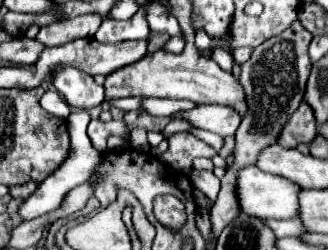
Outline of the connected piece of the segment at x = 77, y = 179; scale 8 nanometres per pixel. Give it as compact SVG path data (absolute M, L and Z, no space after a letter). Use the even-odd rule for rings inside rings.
M78 110L78 112L72 112L72 114L68 116L68 134L70 134L70 140L72 140L72 154L68 154L68 158L36 188L36 192L18 206L18 214L20 214L22 220L38 218L38 216L46 214L48 210L54 210L56 206L60 206L60 202L64 200L64 196L66 196L72 188L76 188L78 184L86 182L86 180L92 176L92 172L100 166L100 162L102 162L102 152L98 152L98 150L92 146L88 134L86 134L88 122L90 122L90 114L88 114L86 110Z

